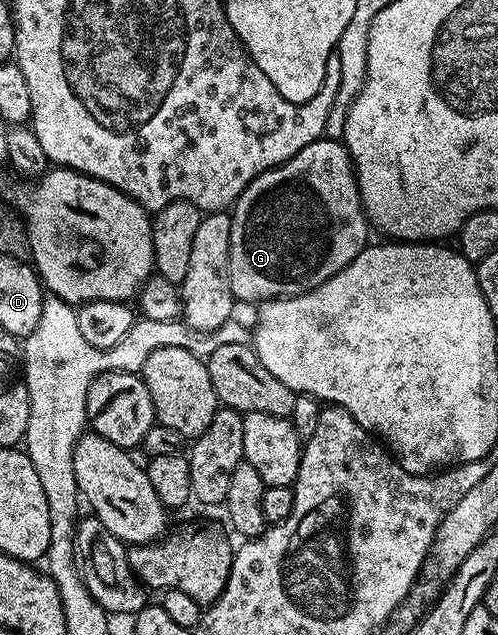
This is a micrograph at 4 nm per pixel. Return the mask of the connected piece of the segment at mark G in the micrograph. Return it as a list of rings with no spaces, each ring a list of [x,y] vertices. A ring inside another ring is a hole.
[[[321,138],[310,142],[310,146],[302,146],[294,158],[254,178],[254,182],[250,182],[236,199],[230,212],[228,277],[232,295],[237,301],[263,302],[280,300],[284,296],[301,296],[334,278],[334,274],[354,262],[369,243],[370,225],[364,214],[356,169],[352,166],[348,147],[339,139],[328,139]]]

